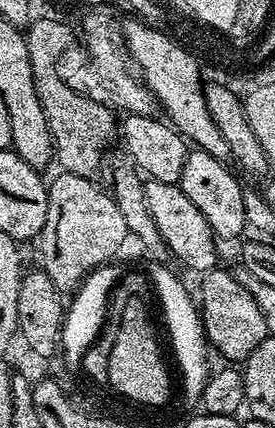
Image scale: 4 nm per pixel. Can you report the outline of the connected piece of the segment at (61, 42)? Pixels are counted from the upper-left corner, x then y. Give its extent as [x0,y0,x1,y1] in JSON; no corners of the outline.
[24,17,119,178]

